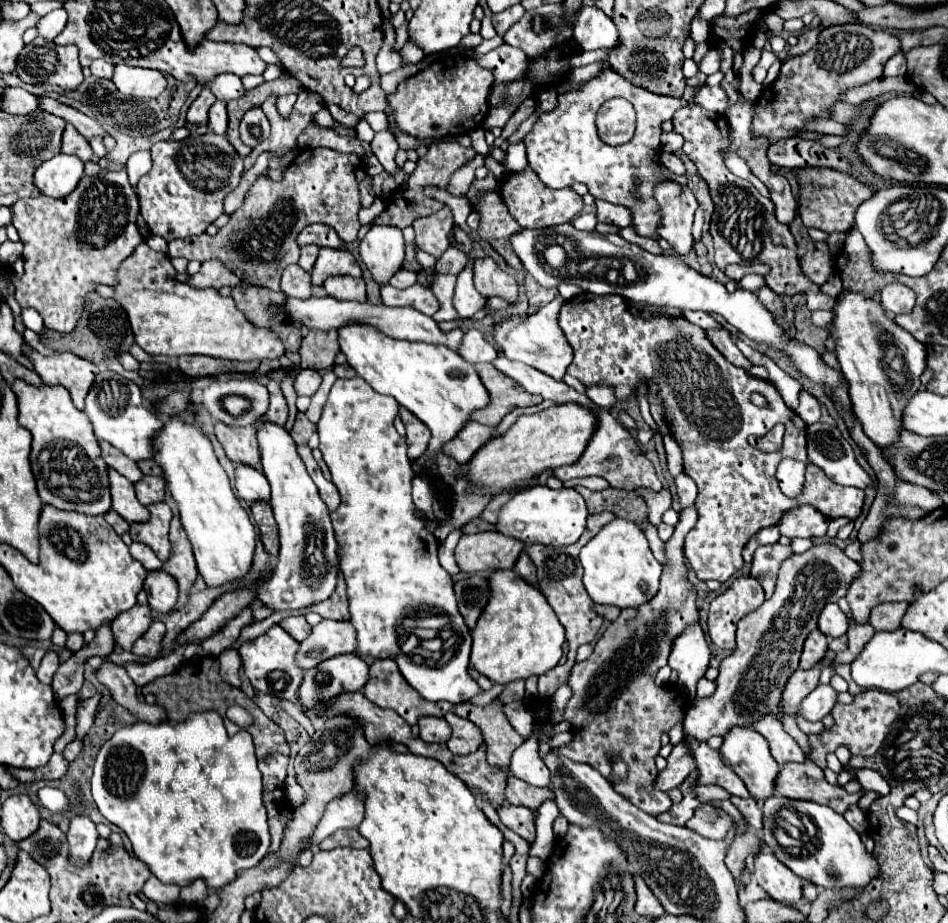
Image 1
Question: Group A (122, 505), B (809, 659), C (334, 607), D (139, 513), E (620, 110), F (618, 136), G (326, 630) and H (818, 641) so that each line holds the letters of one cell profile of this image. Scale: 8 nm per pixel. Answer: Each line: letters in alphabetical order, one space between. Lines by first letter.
A D
B H
C
E F
G

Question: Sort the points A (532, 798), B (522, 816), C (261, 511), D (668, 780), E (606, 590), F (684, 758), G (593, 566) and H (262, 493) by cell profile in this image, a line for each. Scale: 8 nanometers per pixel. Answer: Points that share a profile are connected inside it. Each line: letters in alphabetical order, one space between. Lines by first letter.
A
B
C
D F
E G
H

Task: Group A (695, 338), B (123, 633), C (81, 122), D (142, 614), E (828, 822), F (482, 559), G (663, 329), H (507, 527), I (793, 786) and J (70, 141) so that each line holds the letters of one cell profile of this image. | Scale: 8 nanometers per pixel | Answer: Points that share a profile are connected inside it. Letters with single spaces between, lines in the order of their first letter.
A G
B D
C
E
F
H
I
J

